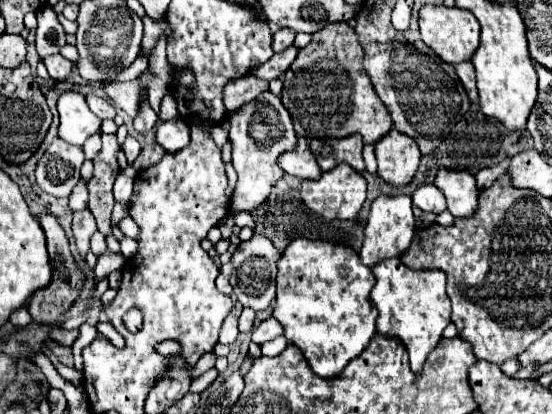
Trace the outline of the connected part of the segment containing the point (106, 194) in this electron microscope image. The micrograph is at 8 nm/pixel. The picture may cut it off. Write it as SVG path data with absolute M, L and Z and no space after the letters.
M101 134L103 148L101 152L93 158L95 172L91 182L87 184L89 190L89 210L93 212L97 220L97 228L101 234L111 234L111 212L113 212L113 182L119 174L119 164L117 164L117 136L115 134Z

